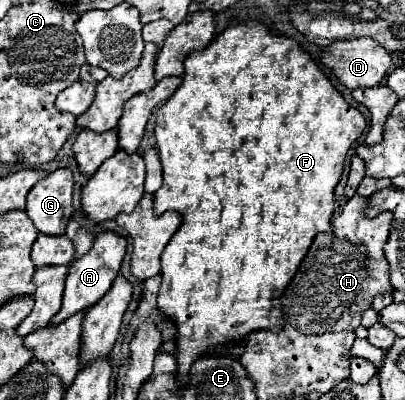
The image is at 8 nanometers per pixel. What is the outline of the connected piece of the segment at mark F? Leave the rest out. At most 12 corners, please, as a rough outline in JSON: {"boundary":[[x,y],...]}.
{"boundary":[[259,20],[157,110],[177,376],[281,330],[365,130]]}

